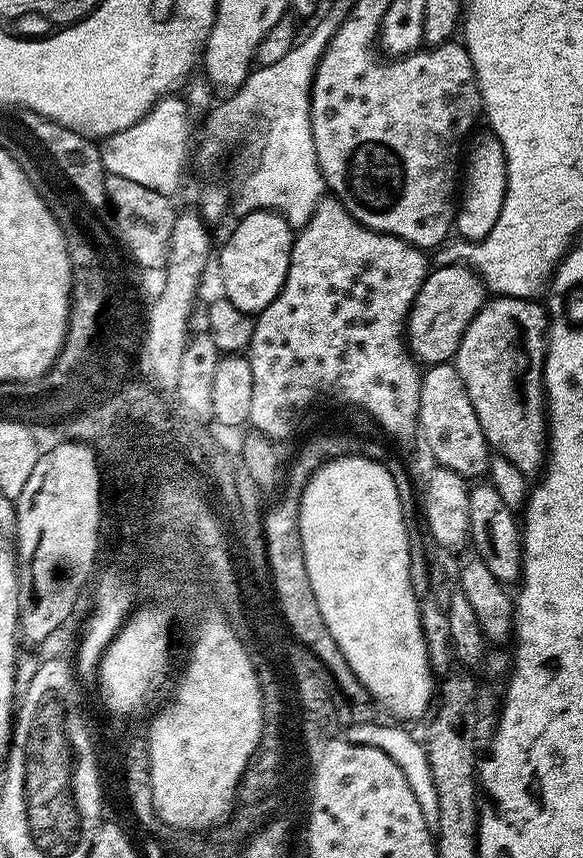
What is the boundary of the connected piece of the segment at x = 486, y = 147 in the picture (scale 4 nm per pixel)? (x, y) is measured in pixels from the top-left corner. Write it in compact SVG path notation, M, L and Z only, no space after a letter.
M491 134L478 137L473 142L472 149L469 152L467 149L466 163L462 168L462 195L459 197L454 217L455 231L469 242L486 238L486 234L494 230L498 214L502 214L502 202L507 189L508 163L504 157L502 142Z

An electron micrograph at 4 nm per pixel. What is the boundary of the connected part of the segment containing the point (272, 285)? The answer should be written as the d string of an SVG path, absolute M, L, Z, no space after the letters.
M261 210L259 212L245 212L239 217L241 220L237 222L236 229L228 236L228 241L224 244L224 249L219 249L218 260L220 256L220 280L224 283L223 295L234 306L238 306L238 310L249 314L259 314L262 310L266 310L266 306L270 306L270 302L274 302L274 298L278 298L278 294L282 290L282 286L286 282L286 274L288 273L288 267L290 266L290 254L292 253L292 241L294 239L294 229L288 225L286 218L281 216L279 212L275 210Z

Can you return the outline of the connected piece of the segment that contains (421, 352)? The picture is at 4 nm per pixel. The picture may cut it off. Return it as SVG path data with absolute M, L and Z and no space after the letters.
M461 263L433 267L422 282L408 315L406 343L409 352L424 366L449 363L462 342L462 334L466 334L466 326L470 326L485 302L484 281L471 268Z

